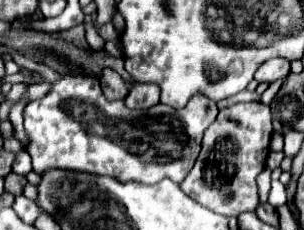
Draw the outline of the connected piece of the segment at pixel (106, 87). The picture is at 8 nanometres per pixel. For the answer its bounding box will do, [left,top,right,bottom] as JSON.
[101,69,129,101]

